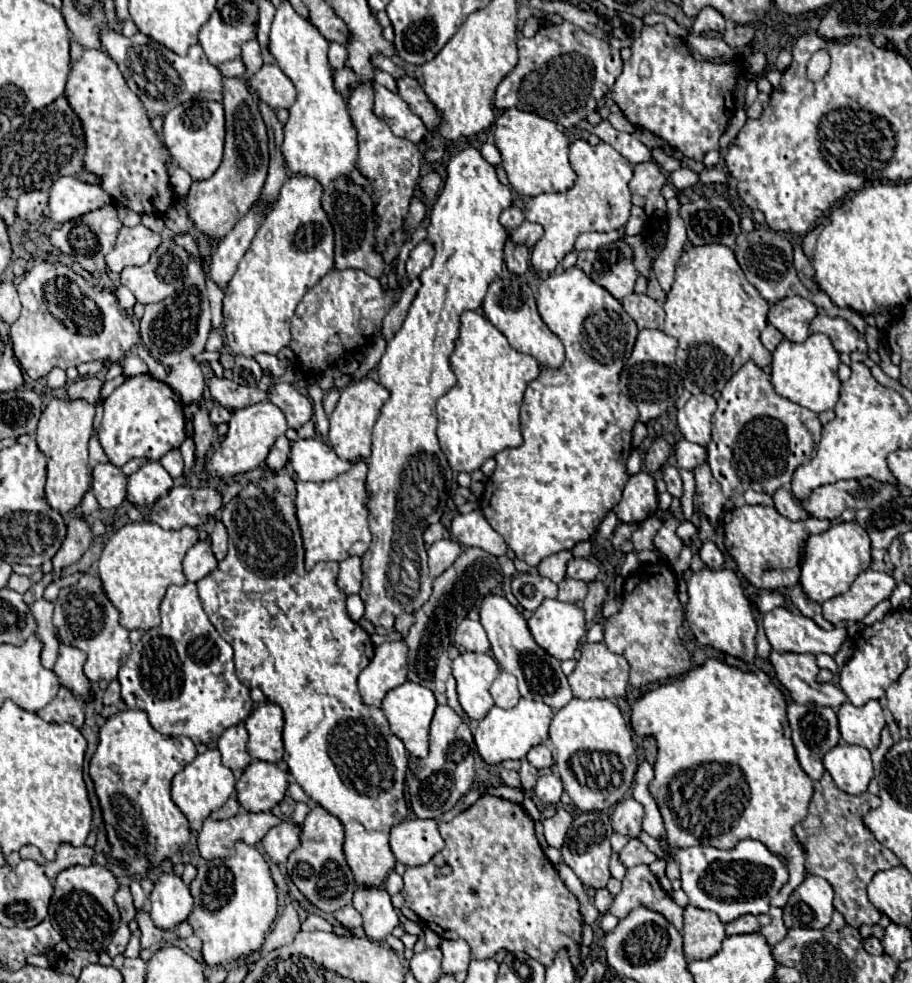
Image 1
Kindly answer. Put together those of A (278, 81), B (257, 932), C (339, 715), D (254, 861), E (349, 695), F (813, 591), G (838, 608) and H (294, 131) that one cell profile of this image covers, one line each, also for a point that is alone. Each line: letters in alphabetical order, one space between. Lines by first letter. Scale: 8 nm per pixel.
A
B D
C E
F
G
H

